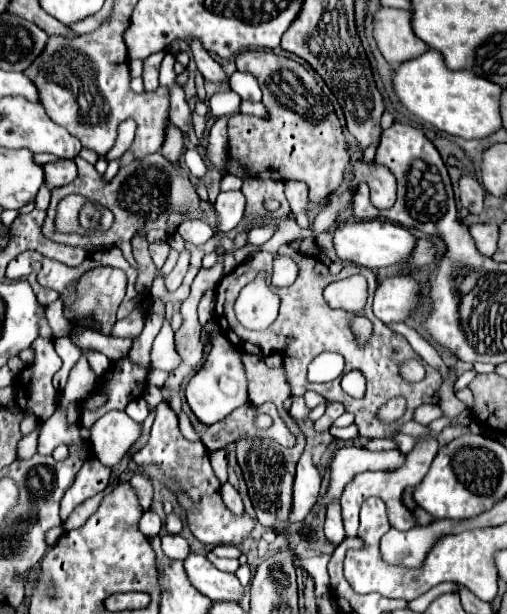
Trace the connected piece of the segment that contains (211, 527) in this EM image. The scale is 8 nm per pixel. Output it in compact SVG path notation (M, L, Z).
M162 401L156 407L156 419L154 419L148 443L138 453L133 454L131 459L136 465L156 463L162 467L162 471L168 477L176 477L180 481L182 489L192 497L192 501L196 505L196 511L188 513L188 527L194 533L194 537L198 541L202 541L204 545L220 545L220 543L238 545L254 529L254 525L256 525L254 517L250 517L248 513L244 513L242 517L234 517L224 507L222 497L220 497L220 481L216 479L216 475L210 467L206 447L202 443L190 443L188 439L182 437L182 433L178 429L178 417L166 401Z

